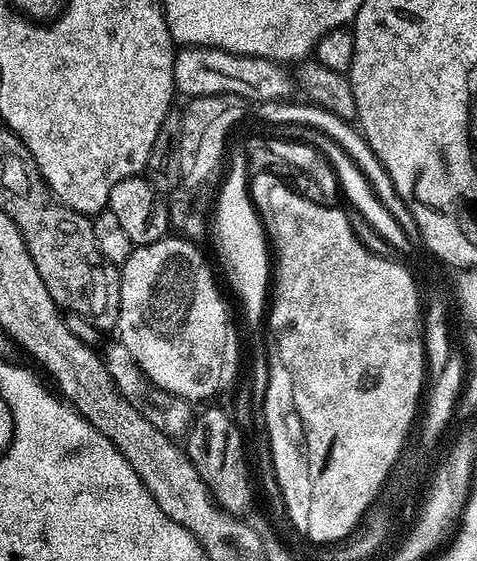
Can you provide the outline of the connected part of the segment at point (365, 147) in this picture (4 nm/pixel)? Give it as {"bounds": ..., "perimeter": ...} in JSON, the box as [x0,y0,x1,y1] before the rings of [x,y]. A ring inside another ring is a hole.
{"bounds":[256,100,420,244],"perimeter":[[[267,100],[262,101],[256,108],[258,116],[265,122],[266,125],[272,126],[275,124],[301,124],[309,125],[312,128],[318,129],[321,133],[327,134],[328,137],[331,137],[334,142],[353,161],[359,166],[361,173],[368,178],[369,183],[376,192],[376,196],[383,206],[387,208],[389,213],[399,226],[402,226],[404,233],[407,234],[407,238],[411,244],[418,243],[420,241],[420,236],[418,234],[418,224],[414,220],[414,215],[411,214],[411,210],[406,206],[406,203],[403,202],[401,197],[398,194],[398,191],[395,190],[394,183],[391,182],[391,176],[387,174],[386,168],[381,162],[374,151],[371,150],[370,144],[366,142],[365,137],[361,135],[360,131],[347,120],[339,118],[338,115],[331,114],[330,111],[327,111],[325,108],[321,108],[311,102],[304,102],[305,104],[295,104],[295,101],[275,101]]]}

